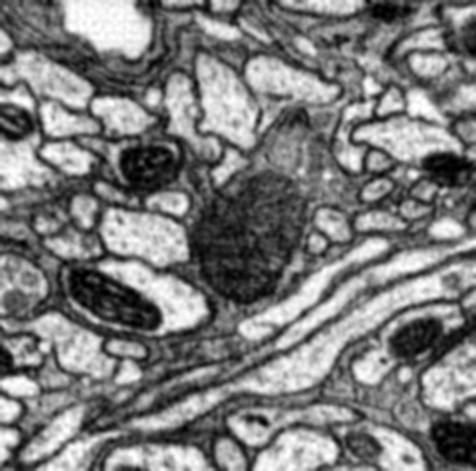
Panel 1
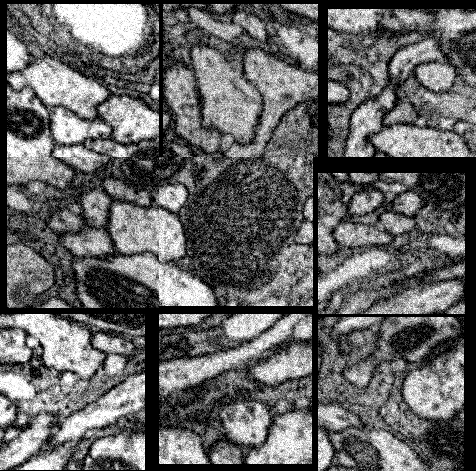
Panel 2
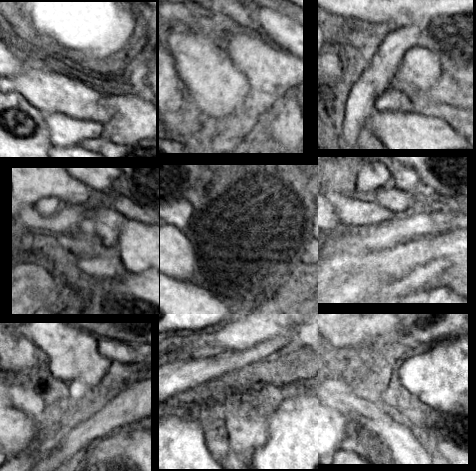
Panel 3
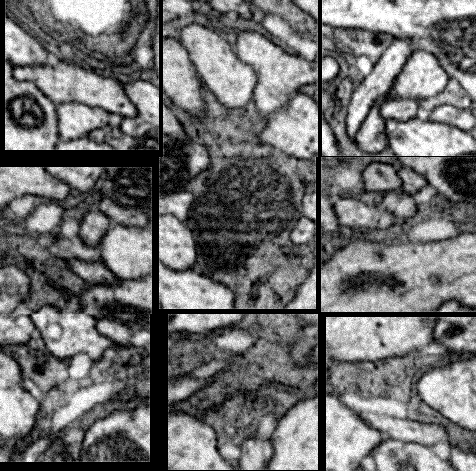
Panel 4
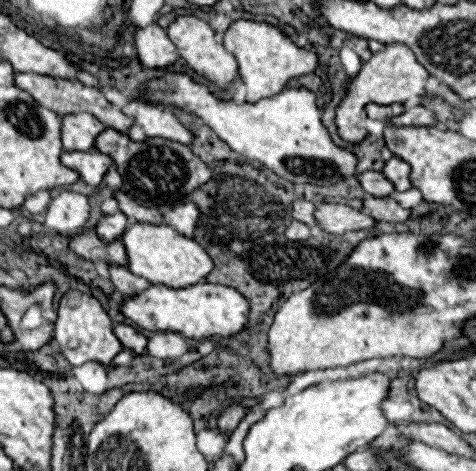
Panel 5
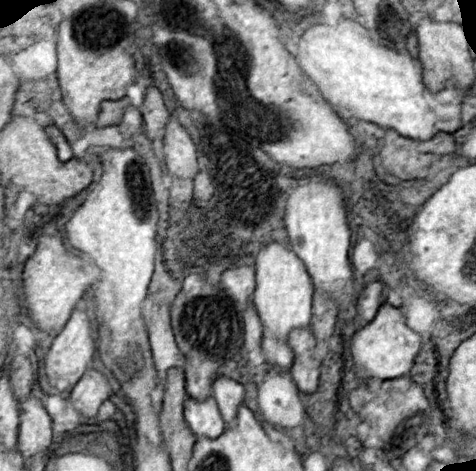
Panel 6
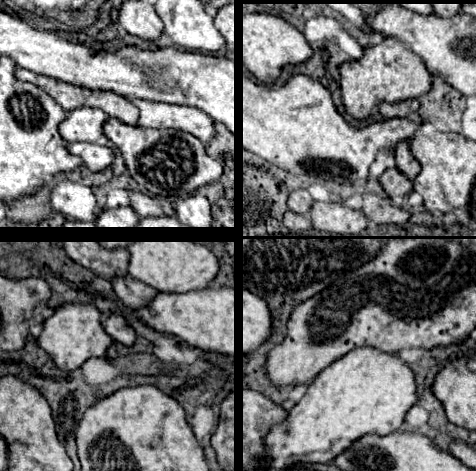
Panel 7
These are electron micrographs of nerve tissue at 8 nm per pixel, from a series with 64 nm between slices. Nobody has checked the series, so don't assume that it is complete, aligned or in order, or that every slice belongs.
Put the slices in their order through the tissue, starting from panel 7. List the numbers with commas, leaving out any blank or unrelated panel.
7, 6, 5, 4, 3, 2, 1

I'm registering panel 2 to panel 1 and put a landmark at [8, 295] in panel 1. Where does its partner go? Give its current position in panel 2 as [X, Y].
[14, 288]

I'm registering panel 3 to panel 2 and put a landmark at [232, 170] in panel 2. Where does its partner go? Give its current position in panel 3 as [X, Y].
[241, 187]

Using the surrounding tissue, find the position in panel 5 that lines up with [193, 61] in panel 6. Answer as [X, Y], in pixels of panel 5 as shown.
[414, 264]

